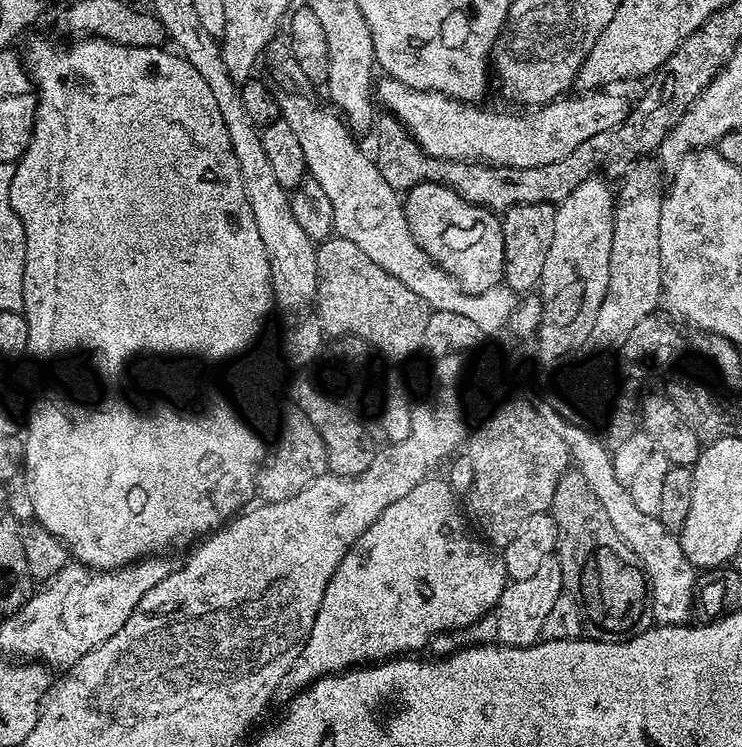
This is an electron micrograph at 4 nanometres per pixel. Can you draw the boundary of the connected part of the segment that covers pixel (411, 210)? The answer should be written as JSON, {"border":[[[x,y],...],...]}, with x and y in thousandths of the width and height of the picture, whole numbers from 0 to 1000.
{"border":[[[571,241],[567,246],[549,253],[542,272],[547,297],[553,303],[553,313],[558,313],[563,329],[596,363],[606,367],[625,391],[650,394],[662,386],[675,384],[679,372],[679,331],[677,329],[675,290],[670,285],[628,270],[600,246],[585,246],[580,241]]]}

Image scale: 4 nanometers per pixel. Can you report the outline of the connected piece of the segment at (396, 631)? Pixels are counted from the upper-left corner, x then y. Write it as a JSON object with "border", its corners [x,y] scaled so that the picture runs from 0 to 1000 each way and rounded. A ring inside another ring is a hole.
{"border":[[[574,641],[558,651],[547,667],[536,667],[476,726],[434,795],[423,838],[385,902],[381,925],[398,929],[437,905],[540,876],[565,874],[565,867],[575,869],[582,851],[624,842],[667,815],[681,782],[686,780],[679,751],[656,727],[631,719],[615,669],[616,660],[597,641]]]}

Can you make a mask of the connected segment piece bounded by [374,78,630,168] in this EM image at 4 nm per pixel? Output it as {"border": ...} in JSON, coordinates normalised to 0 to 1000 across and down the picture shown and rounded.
{"border":[[[518,104],[504,118],[505,133],[523,143],[519,146],[543,166],[575,209],[662,220],[670,225],[718,225],[752,217],[752,212],[763,212],[763,206],[779,201],[801,179],[832,171],[846,159],[849,139],[830,120],[776,127],[724,143],[718,155],[683,155],[679,150],[651,150],[640,138],[612,134],[594,123],[549,118],[527,104]]]}

